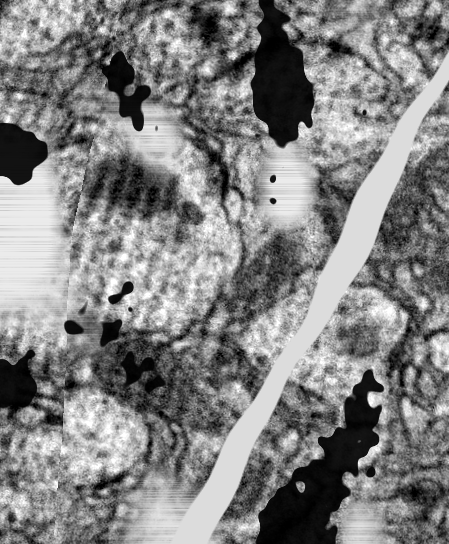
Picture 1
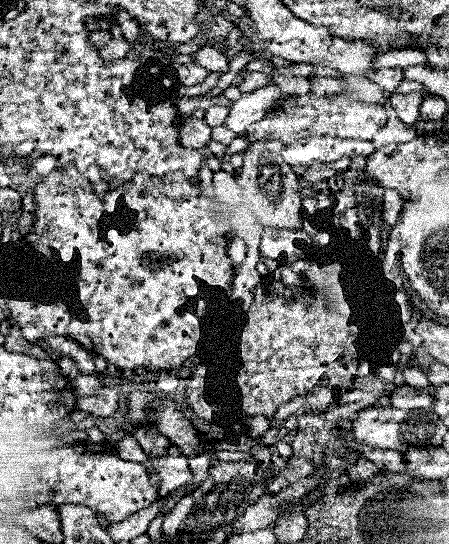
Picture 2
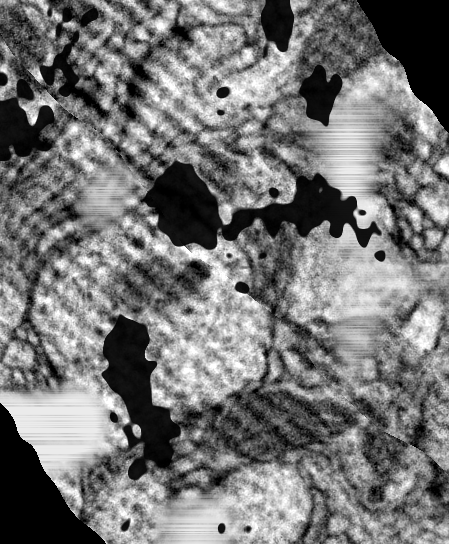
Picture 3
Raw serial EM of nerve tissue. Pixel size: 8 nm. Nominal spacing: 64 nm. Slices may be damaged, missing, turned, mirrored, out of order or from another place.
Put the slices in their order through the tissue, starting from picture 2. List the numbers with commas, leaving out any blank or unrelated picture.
2, 3, 1

